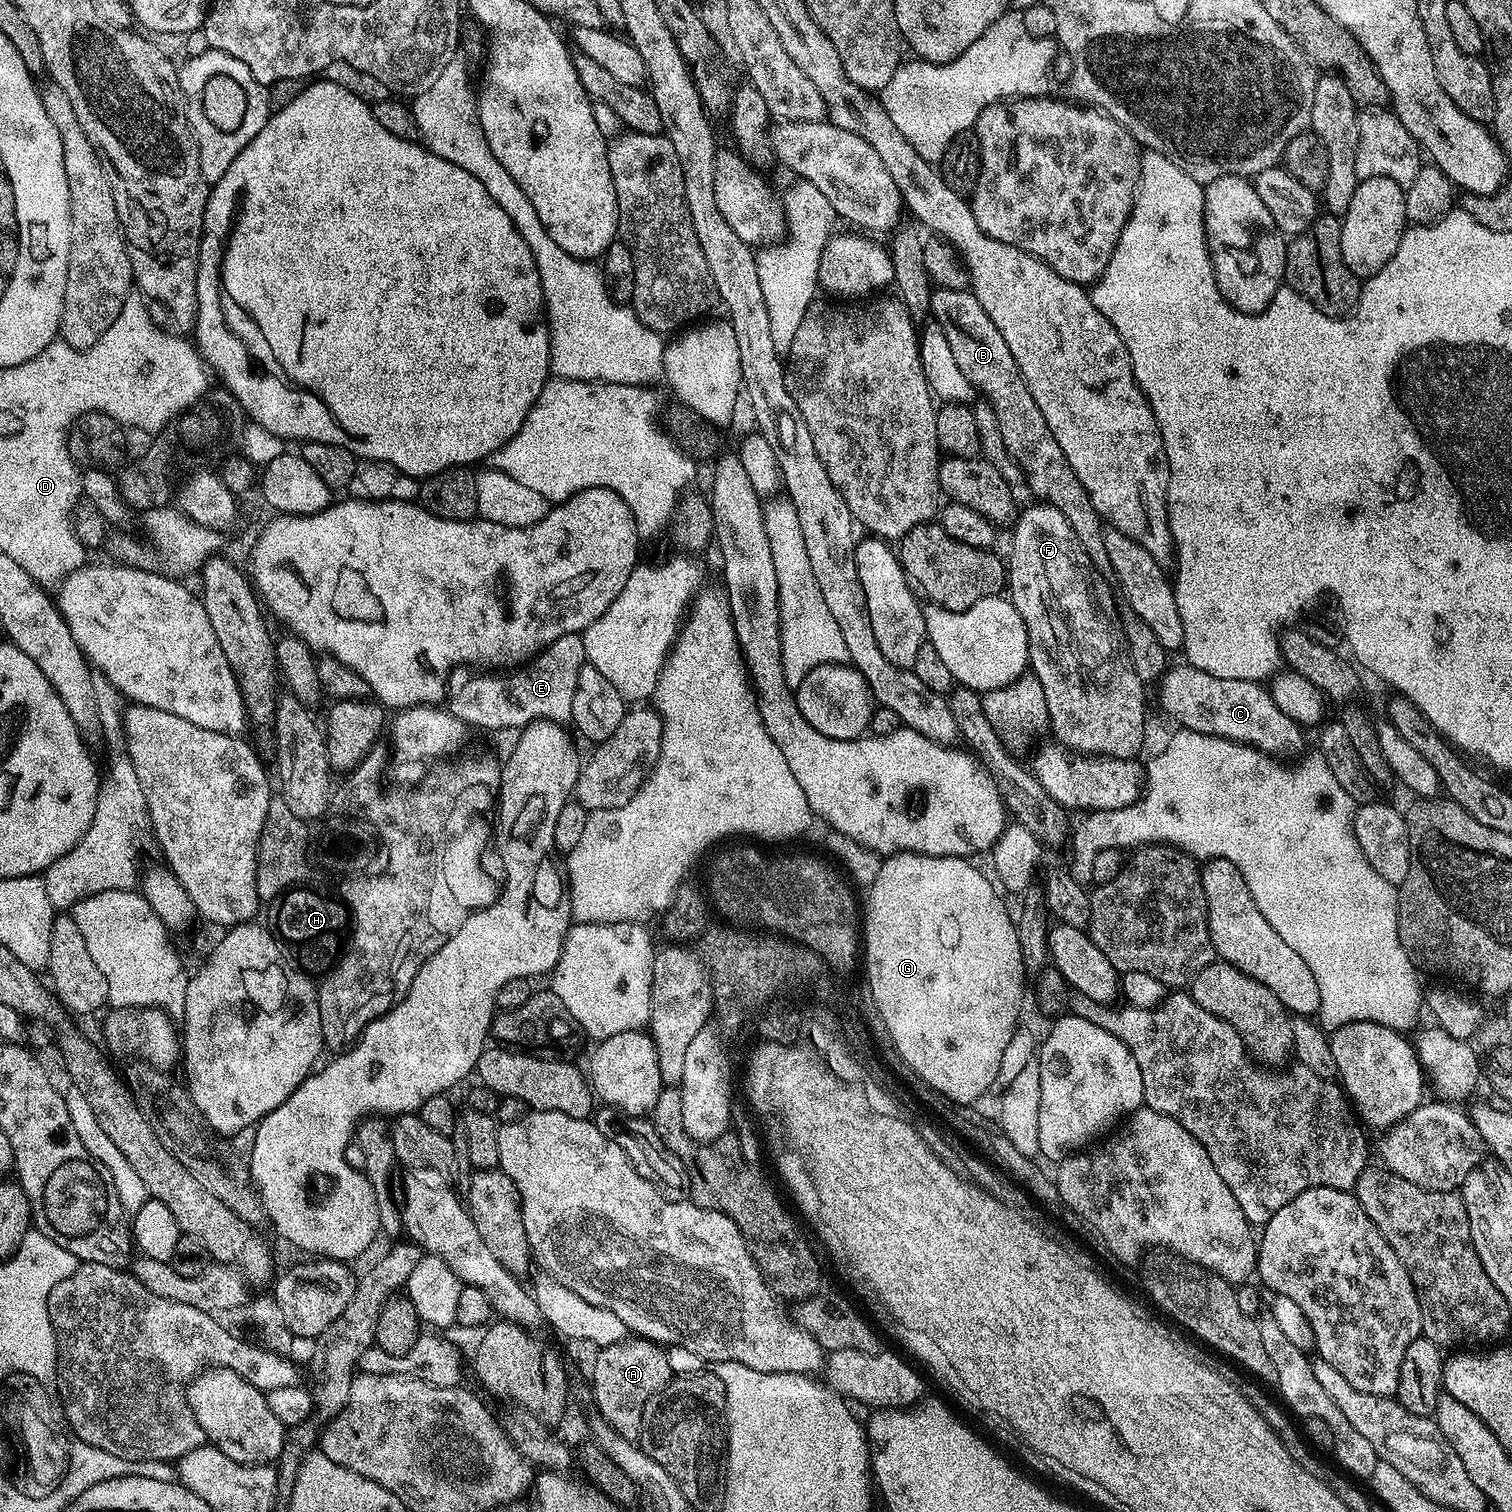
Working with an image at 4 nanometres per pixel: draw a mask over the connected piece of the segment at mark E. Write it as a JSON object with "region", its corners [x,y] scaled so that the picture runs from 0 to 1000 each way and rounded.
{"region":[[[382,418],[374,419],[354,434],[352,442],[349,442],[349,444],[343,444],[343,446],[337,446],[337,447],[318,446],[308,449],[304,452],[305,455],[302,456],[302,461],[299,464],[298,464],[298,462],[296,464],[296,470],[298,471],[300,475],[306,477],[310,482],[323,481],[325,484],[331,484],[333,481],[343,483],[348,481],[349,479],[353,479],[354,476],[375,477],[378,474],[380,467],[380,456],[382,456],[382,446],[387,438],[386,420]]]}

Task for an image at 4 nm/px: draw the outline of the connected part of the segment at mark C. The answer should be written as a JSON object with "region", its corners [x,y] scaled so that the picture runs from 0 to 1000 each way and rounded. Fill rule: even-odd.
{"region":[[[781,438],[780,440],[773,441],[770,446],[766,450],[767,454],[767,466],[770,468],[770,471],[772,474],[776,474],[778,476],[778,479],[782,480],[786,484],[794,484],[798,487],[810,487],[812,489],[819,489],[821,491],[829,493],[834,496],[839,497],[841,499],[845,499],[848,495],[854,495],[860,489],[860,484],[861,484],[860,479],[857,479],[853,475],[851,475],[851,472],[848,472],[848,470],[845,470],[845,467],[843,464],[841,457],[838,454],[834,454],[829,450],[817,450],[816,448],[803,448],[803,446],[800,446],[798,443],[792,443],[789,439]]]}

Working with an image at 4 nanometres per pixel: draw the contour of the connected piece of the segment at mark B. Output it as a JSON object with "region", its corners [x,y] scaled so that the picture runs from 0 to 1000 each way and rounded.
{"region":[[[619,190],[616,194],[615,209],[623,216],[623,221],[626,221],[626,226],[628,226],[634,245],[639,247],[644,257],[647,261],[649,259],[651,261],[649,263],[657,271],[663,292],[665,292],[665,298],[677,312],[681,326],[685,328],[686,331],[699,336],[710,353],[713,353],[713,358],[716,358],[718,366],[721,366],[724,376],[731,380],[735,379],[730,358],[731,347],[724,337],[724,332],[721,332],[721,327],[718,327],[718,321],[713,319],[713,313],[710,313],[708,306],[705,306],[702,295],[700,295],[697,287],[694,287],[694,282],[692,282],[692,276],[689,276],[689,271],[687,271],[687,266],[684,266],[684,261],[681,261],[676,245],[671,234],[668,234],[668,229],[665,229],[665,224],[663,224],[663,218],[655,213],[655,208],[649,205],[647,197],[642,192]]]}

